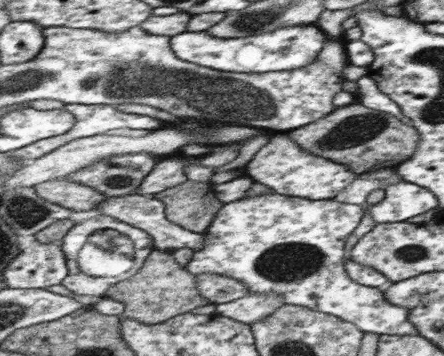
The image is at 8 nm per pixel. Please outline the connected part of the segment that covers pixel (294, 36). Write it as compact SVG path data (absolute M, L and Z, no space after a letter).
M307 23L241 39L215 39L203 31L185 31L173 36L172 47L177 58L203 67L233 73L265 74L270 71L293 70L311 64L320 51L323 51L325 39L328 39L326 32L315 23Z

